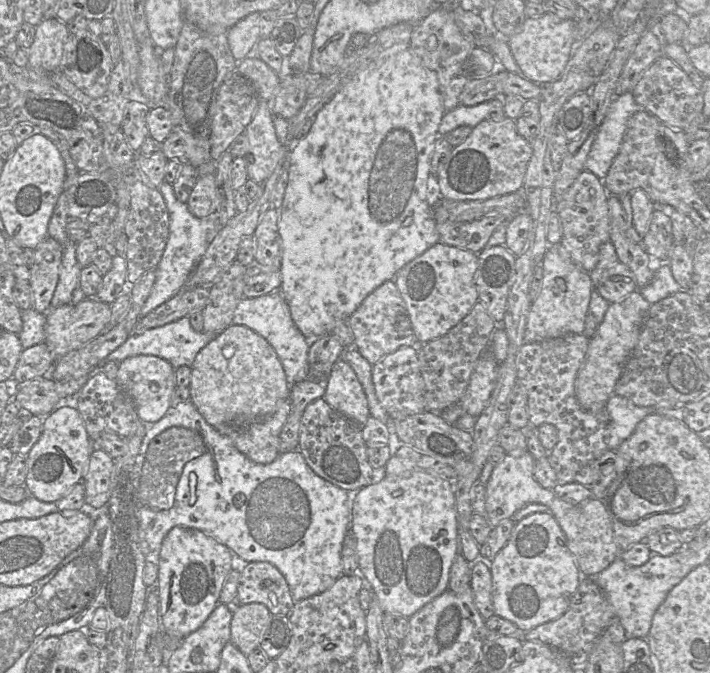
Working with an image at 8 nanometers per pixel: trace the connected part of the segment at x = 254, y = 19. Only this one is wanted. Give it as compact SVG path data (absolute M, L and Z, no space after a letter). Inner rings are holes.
M253 12L239 20L227 31L227 41L236 61L244 59L259 40L259 12Z

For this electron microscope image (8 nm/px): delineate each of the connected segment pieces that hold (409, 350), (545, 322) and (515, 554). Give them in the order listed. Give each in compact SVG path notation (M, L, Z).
M416 346L401 347L375 363L372 366L372 382L379 403L393 420L404 419L426 410L425 383Z
M553 244L547 248L542 267L542 290L531 303L524 341L534 343L568 333L583 334L591 293L595 289L589 272L574 263L561 244Z
M550 512L533 513L516 522L508 542L492 561L490 570L494 614L514 623L523 632L563 615L582 579L576 560L566 545L566 537Z

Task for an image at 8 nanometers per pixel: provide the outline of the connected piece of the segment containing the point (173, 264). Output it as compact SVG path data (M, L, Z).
M163 181L158 189L165 200L169 212L169 236L161 259L155 268L155 282L150 295L141 308L140 317L147 315L183 289L196 265L205 254L208 246L220 228L222 228L216 216L207 216L204 218L195 217L189 211L187 204L180 202L175 197L172 184Z

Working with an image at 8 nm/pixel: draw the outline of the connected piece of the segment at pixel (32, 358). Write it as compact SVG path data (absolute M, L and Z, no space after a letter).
M45 342L25 348L12 377L19 384L36 377L48 377L56 360Z

